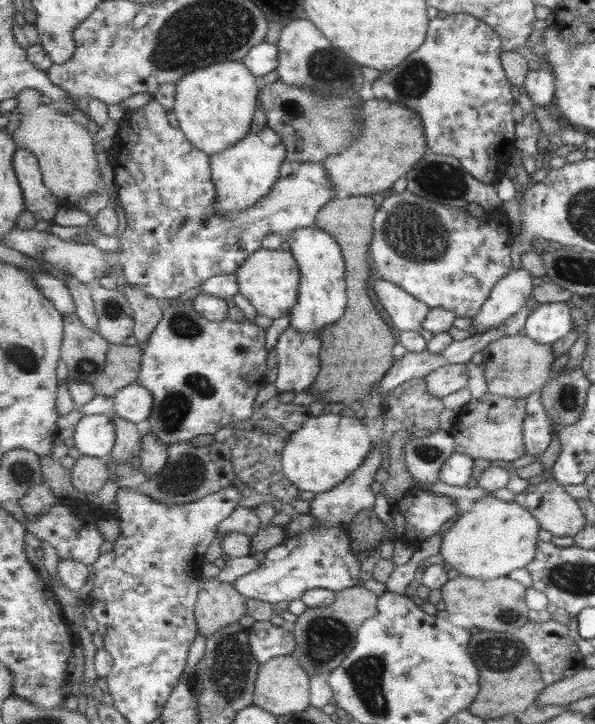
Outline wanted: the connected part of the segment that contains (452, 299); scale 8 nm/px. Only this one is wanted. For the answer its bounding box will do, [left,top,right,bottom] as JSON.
[371,192,511,319]

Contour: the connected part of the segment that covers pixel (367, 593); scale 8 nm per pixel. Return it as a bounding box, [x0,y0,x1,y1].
[289,584,380,678]

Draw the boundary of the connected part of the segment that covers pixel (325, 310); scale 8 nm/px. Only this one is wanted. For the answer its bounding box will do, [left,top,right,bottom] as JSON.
[286,225,348,331]

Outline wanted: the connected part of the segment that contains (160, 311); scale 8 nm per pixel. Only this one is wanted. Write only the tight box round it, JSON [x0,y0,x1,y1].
[121,283,164,344]

